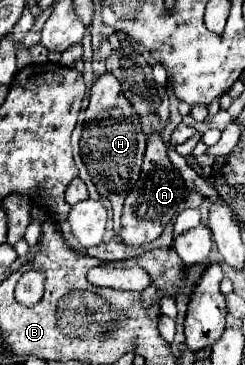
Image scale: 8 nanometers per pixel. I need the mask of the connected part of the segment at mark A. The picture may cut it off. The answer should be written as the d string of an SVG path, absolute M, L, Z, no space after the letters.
M149 134L147 136L147 152L145 152L145 162L141 168L141 178L135 182L133 192L127 196L125 206L123 206L123 230L121 238L129 246L141 246L147 242L153 242L161 236L163 228L179 214L185 210L185 200L187 200L189 190L183 184L183 178L177 168L167 158L167 144L159 134Z

